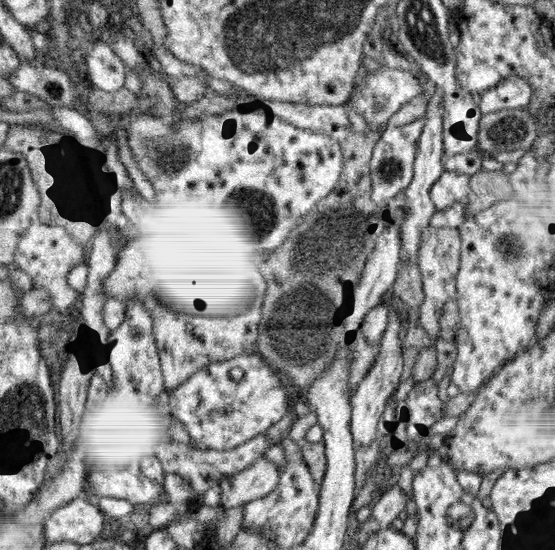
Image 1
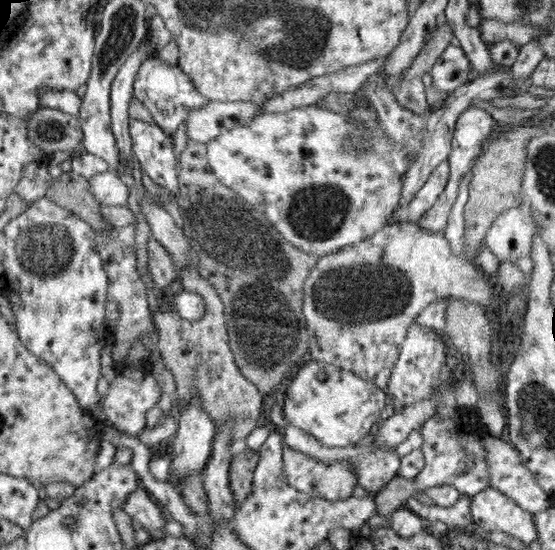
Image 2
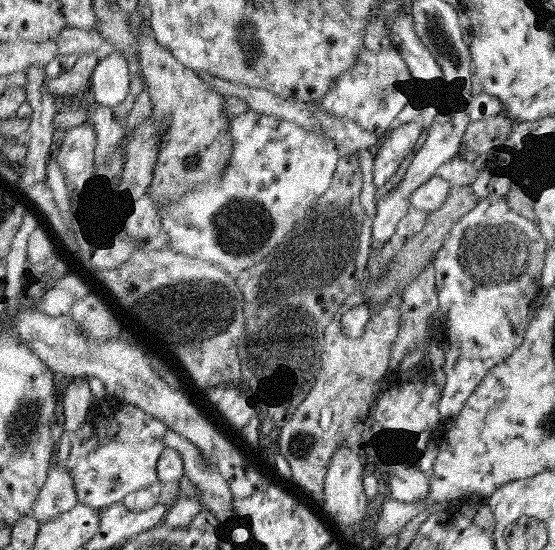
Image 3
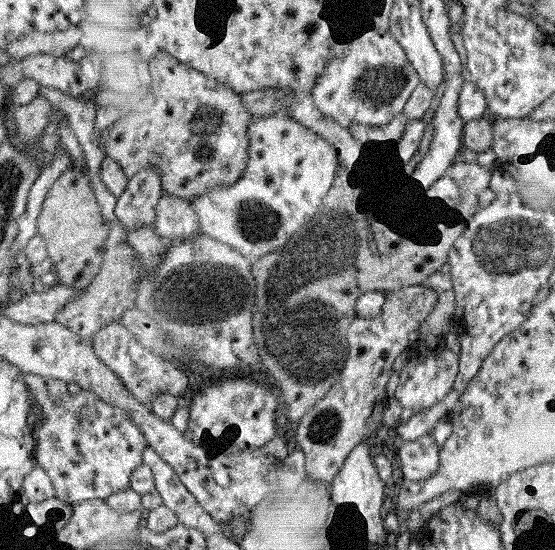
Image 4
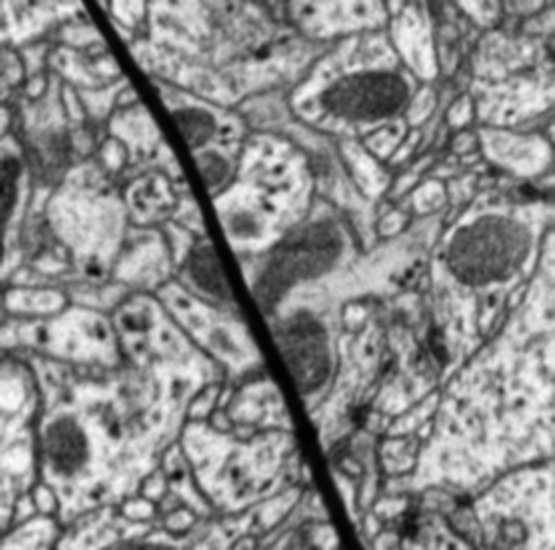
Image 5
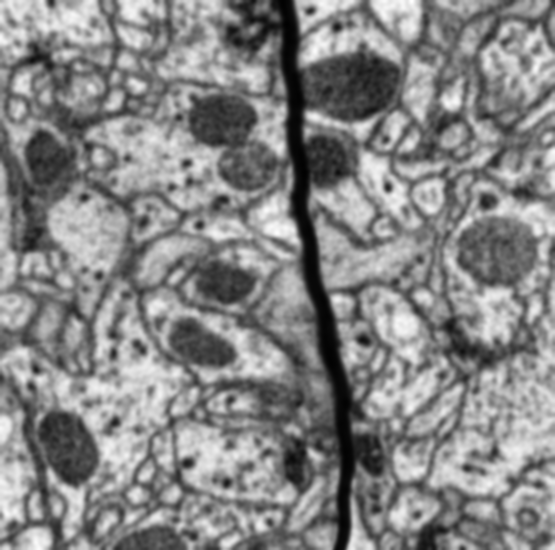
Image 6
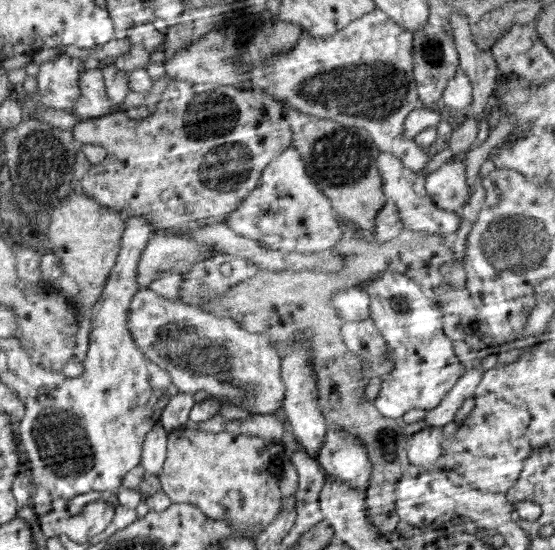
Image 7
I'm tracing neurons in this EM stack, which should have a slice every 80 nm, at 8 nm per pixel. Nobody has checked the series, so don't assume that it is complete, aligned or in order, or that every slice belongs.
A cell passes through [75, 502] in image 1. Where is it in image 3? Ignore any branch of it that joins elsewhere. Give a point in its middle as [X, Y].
[63, 537]

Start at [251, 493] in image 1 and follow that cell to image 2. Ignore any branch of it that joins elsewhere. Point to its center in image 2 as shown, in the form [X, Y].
[332, 482]

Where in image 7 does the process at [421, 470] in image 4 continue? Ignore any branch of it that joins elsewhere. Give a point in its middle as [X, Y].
[424, 448]

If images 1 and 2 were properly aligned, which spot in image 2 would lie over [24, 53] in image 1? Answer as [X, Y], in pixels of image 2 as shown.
[533, 56]

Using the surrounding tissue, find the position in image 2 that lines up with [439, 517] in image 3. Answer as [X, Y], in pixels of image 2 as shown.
[88, 506]

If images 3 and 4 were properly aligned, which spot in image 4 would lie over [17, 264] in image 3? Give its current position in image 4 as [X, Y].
[9, 275]

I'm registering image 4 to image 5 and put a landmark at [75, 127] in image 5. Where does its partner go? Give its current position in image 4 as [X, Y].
[64, 139]

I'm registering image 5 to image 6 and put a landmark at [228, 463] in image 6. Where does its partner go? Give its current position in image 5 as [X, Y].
[240, 469]

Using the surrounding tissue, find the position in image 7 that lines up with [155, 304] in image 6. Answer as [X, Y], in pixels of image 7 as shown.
[144, 310]

